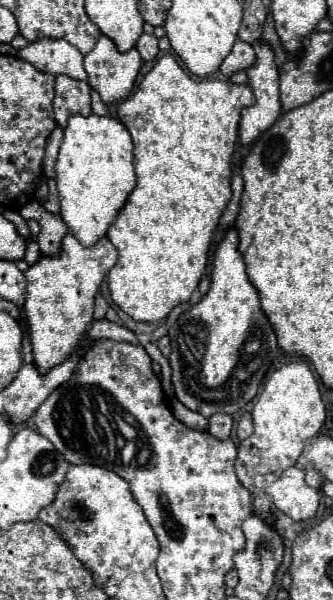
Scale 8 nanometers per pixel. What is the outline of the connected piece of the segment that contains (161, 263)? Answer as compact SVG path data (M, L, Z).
M171 55L161 57L139 87L119 103L119 121L127 127L135 145L137 187L107 231L109 241L119 253L107 278L111 299L135 321L157 323L165 319L173 307L189 301L197 289L207 267L211 237L231 199L231 155L239 137L241 111L253 103L255 97L247 85L195 79Z

